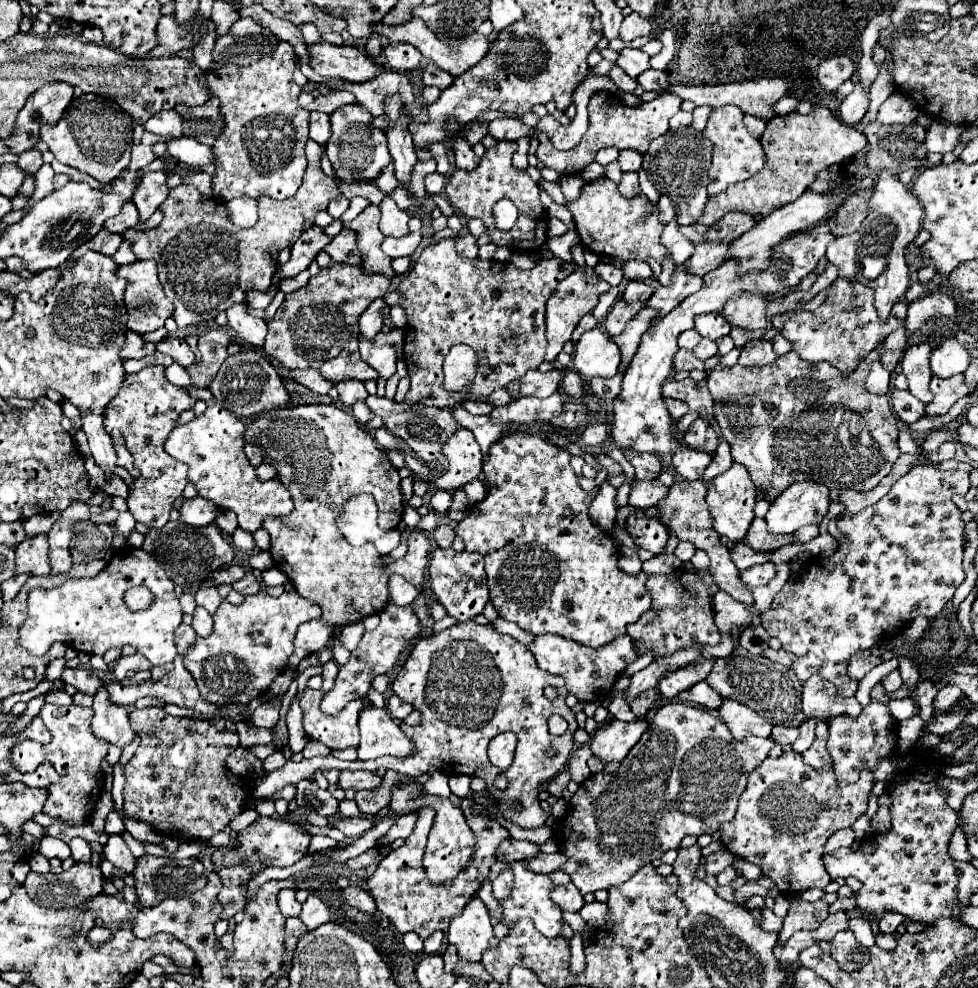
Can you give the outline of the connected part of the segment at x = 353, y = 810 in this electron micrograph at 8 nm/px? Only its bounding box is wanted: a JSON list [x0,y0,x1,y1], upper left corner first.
[339,798,375,819]

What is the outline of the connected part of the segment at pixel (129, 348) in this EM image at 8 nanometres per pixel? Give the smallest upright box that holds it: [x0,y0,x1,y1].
[121,330,155,360]

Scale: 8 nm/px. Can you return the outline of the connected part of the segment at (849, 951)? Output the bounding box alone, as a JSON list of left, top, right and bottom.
[831,930,869,972]

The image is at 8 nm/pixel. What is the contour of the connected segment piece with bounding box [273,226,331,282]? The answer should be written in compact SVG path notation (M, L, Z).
M313 226L311 230L305 230L299 242L295 242L295 246L291 248L291 260L277 268L273 282L291 278L301 270L305 270L317 258L317 254L327 246L327 242L331 242L331 236L327 236L321 226Z

